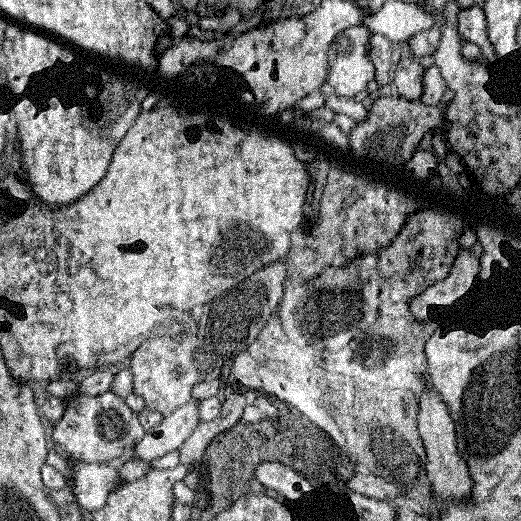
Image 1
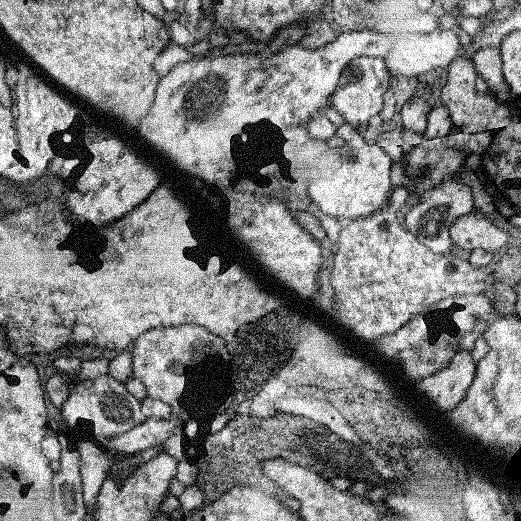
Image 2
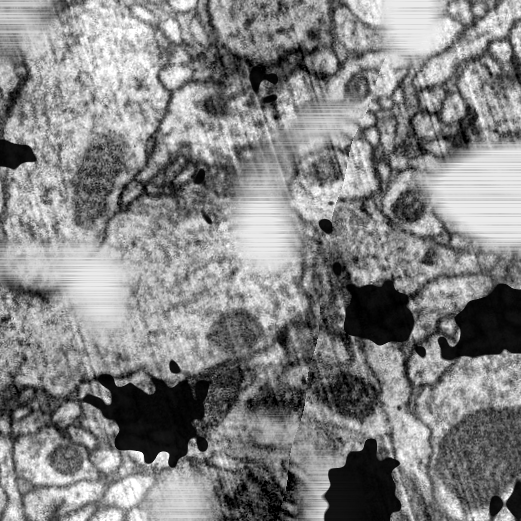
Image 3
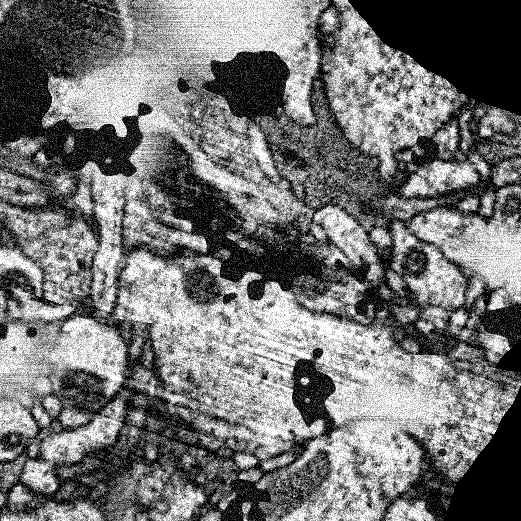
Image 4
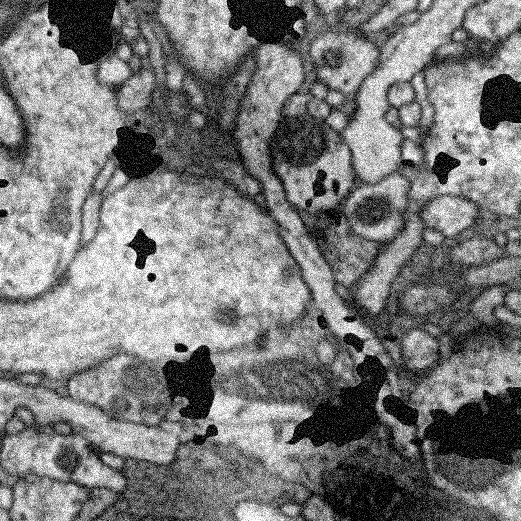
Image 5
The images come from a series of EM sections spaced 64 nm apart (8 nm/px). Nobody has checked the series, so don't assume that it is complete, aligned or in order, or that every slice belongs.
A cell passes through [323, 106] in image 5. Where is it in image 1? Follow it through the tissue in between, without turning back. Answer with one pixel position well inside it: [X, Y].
[313, 102]

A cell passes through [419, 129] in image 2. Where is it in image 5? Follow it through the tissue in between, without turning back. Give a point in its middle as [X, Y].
[401, 94]

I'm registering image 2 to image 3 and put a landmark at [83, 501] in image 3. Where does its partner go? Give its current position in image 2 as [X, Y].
[135, 452]

